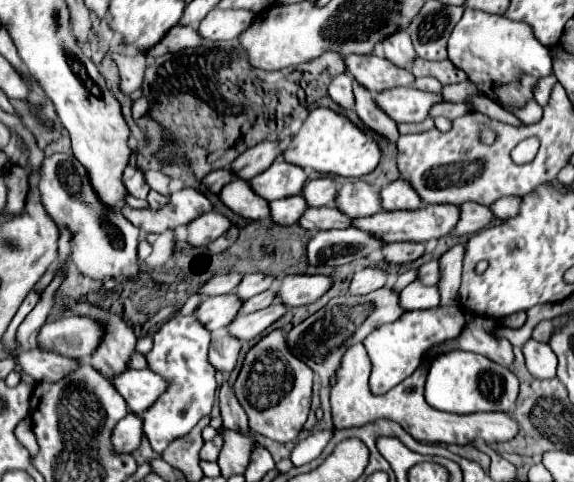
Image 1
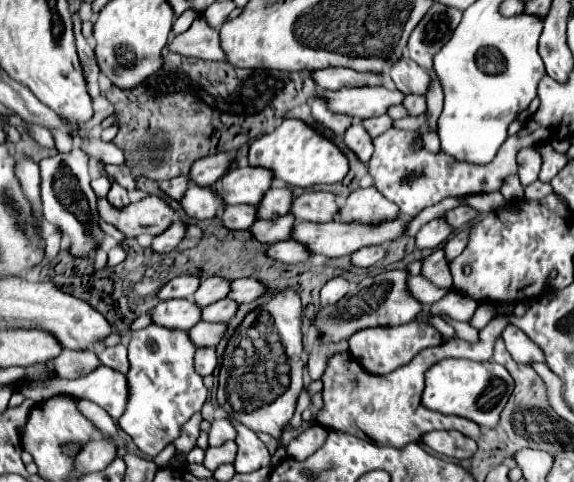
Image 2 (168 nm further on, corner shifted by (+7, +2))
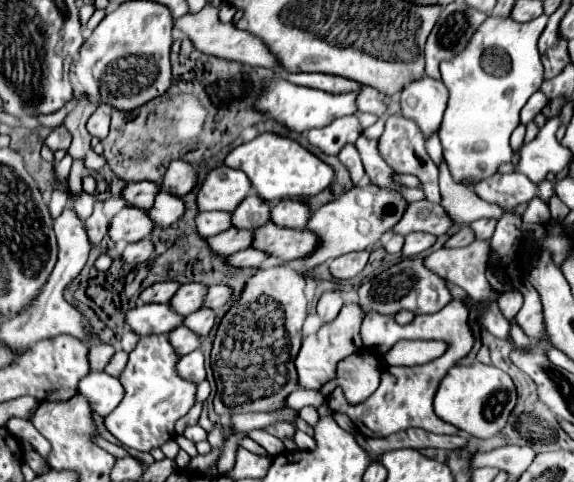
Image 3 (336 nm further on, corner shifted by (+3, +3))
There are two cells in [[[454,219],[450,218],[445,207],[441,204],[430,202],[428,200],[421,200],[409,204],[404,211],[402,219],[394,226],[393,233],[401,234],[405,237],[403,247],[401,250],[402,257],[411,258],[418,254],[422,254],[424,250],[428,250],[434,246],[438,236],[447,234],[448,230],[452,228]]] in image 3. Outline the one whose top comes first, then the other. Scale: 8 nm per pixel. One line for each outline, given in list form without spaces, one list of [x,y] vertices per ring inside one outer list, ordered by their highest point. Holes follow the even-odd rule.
[[[425,199],[407,205],[402,219],[392,232],[405,237],[407,234],[421,231],[438,237],[447,234],[453,224],[454,219],[450,218],[445,207]]]
[[[418,231],[407,234],[403,242],[401,255],[406,258],[415,257],[418,254],[422,254],[424,250],[432,248],[436,240],[437,237],[434,234],[429,234],[427,232]]]

